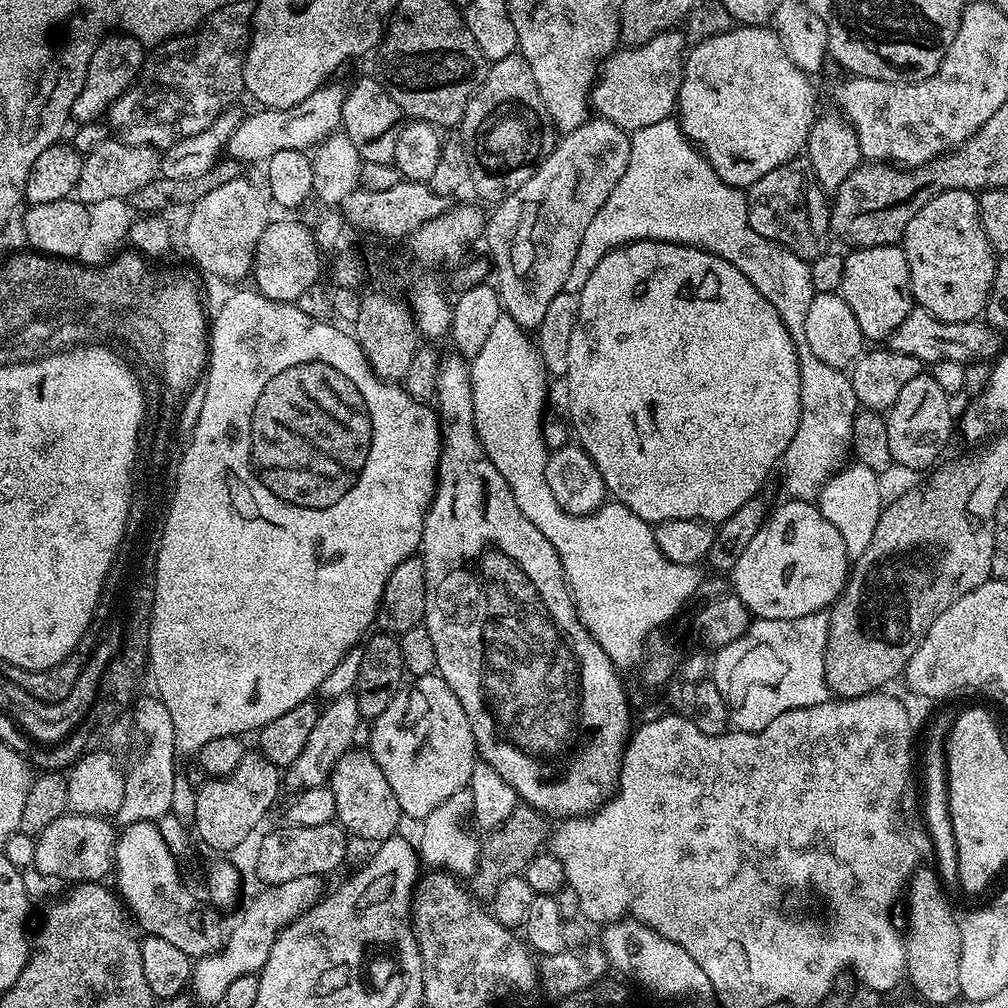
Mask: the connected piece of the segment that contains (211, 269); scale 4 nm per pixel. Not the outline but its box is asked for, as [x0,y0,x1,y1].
[186,178,269,280]

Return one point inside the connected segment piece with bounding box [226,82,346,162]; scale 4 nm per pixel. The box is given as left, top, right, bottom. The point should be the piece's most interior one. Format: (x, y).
(258, 137)

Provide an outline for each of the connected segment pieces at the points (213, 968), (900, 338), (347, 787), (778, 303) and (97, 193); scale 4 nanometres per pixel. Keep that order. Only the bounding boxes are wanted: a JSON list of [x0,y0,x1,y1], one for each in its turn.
[[190,876,326,1005],[886,306,1002,366],[330,751,402,842],[567,119,854,501],[75,138,161,206]]

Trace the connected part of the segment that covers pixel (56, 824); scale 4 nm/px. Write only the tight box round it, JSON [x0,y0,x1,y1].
[32,814,118,881]

